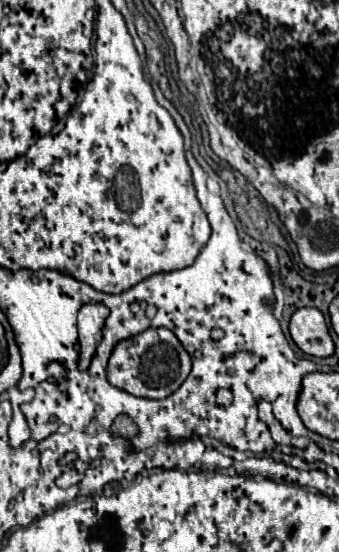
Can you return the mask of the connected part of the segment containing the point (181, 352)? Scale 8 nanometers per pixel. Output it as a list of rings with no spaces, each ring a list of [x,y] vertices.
[[[146,329],[120,341],[108,361],[108,381],[130,395],[146,399],[164,399],[172,395],[190,373],[190,355],[168,329]]]

